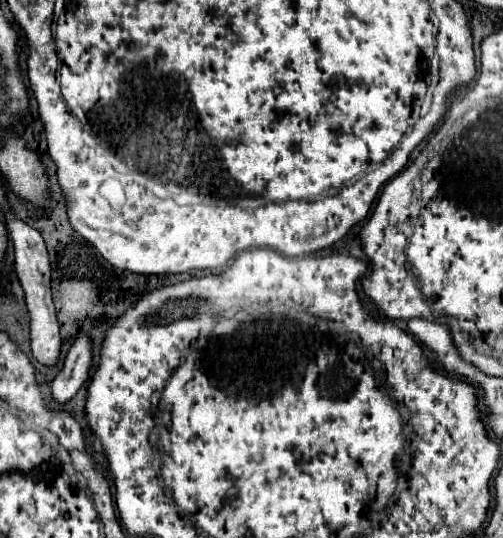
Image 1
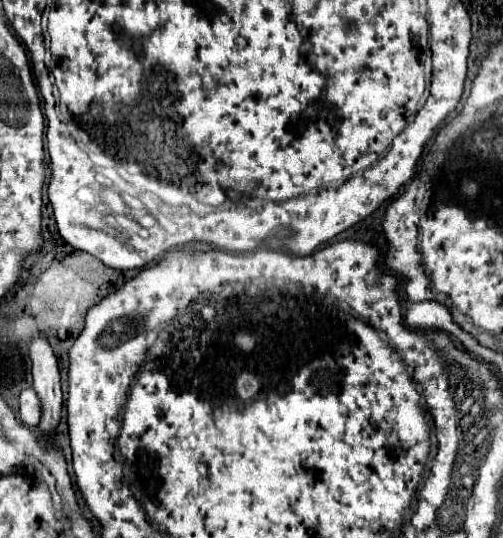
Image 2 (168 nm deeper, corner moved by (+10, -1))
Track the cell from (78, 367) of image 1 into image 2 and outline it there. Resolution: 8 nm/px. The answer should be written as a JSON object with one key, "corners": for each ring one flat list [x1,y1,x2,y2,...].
{"corners":[[32,388,24,390,20,394,20,420,26,426,38,426,42,416,42,404,38,402,38,394,34,394]]}

